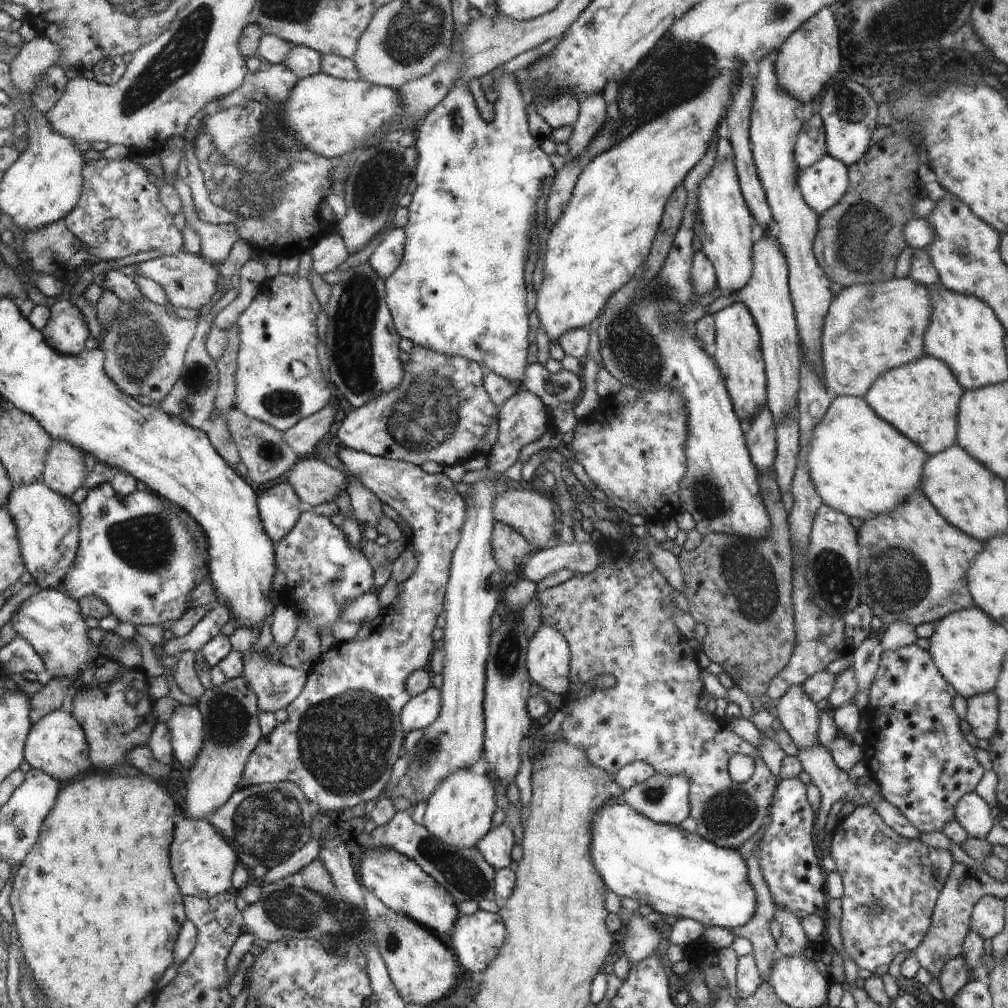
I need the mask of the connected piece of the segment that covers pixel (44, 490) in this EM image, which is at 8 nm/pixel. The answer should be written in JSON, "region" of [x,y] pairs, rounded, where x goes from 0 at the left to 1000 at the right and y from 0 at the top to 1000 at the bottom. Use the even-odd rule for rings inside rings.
{"region":[[[44,476],[15,482],[8,502],[19,524],[29,567],[40,583],[62,585],[66,571],[78,556],[80,543],[80,501],[48,482]]]}

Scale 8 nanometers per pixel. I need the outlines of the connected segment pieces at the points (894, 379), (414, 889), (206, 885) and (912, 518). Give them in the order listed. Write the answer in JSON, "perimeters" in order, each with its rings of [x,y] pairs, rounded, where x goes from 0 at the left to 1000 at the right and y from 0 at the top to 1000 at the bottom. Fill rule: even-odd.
{"perimeters":[[[[917,352],[908,360],[874,372],[858,395],[873,415],[880,417],[924,452],[935,449],[950,438],[951,399],[955,389],[955,382],[939,360]]],[[[359,839],[356,866],[359,877],[391,905],[432,923],[442,932],[449,927],[456,911],[449,889],[444,883],[438,883],[439,879],[434,876],[432,871],[427,871],[416,856],[393,842],[377,840],[365,844]]],[[[187,810],[175,823],[175,839],[171,843],[171,855],[175,871],[184,889],[212,891],[232,883],[232,868],[238,855],[233,840],[221,825],[205,813],[191,813]]],[[[915,488],[906,489],[887,509],[855,517],[853,522],[851,567],[856,578],[853,595],[865,604],[866,611],[871,611],[876,619],[881,621],[887,616],[897,616],[906,622],[929,619],[948,606],[968,602],[961,585],[960,565],[975,548],[976,538],[944,522]]]]}

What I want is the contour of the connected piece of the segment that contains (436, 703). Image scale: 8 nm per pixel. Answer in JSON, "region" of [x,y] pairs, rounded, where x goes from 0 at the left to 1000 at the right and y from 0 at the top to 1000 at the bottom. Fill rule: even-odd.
{"region":[[[429,679],[421,687],[405,695],[399,704],[398,718],[401,724],[419,724],[429,718],[436,709],[438,700],[437,684]]]}

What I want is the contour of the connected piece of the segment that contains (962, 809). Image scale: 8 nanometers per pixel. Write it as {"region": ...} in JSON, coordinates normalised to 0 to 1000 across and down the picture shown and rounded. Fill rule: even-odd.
{"region":[[[969,787],[959,788],[949,796],[947,813],[967,832],[978,832],[986,815],[982,800]]]}

